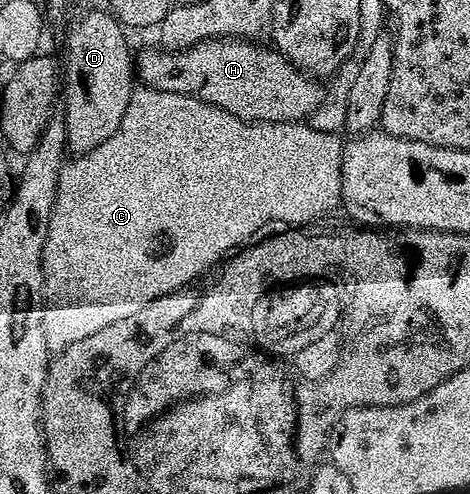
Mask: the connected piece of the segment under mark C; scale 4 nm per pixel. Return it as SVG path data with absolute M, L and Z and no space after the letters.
M151 87L136 90L135 96L129 101L129 113L125 113L125 121L121 121L121 129L117 129L117 133L113 133L113 137L109 137L105 145L93 149L87 155L72 158L63 165L55 216L51 222L49 241L43 254L45 341L51 352L58 353L69 349L77 345L77 341L85 341L85 337L93 337L93 333L101 333L101 329L109 329L109 325L117 325L117 321L133 317L133 313L145 309L147 305L161 297L184 290L188 285L194 284L191 282L198 275L205 274L215 262L218 264L224 257L230 256L236 249L254 240L256 238L254 235L262 227L267 227L270 223L311 225L314 224L311 223L314 219L329 214L334 207L338 208L343 201L344 140L339 140L337 136L330 135L327 131L318 131L315 127L307 126L311 125L303 121L247 123L244 119L238 119L225 113L221 108L214 107L211 103L202 103L193 97L154 91Z

